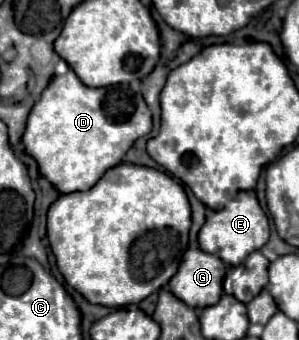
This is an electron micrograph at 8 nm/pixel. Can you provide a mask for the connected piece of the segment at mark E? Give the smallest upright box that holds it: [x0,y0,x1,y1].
[199,189,269,265]

